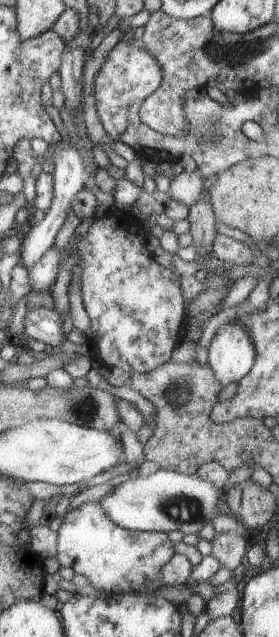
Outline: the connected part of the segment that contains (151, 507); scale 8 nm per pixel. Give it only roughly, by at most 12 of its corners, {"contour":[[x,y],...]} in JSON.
{"contour":[[157,470],[99,506],[121,528],[198,534],[225,511],[209,480]]}

